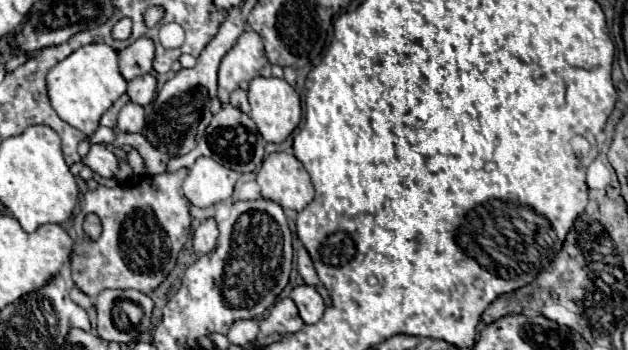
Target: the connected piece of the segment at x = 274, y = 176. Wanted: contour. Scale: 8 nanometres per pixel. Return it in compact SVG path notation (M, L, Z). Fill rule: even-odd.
M272 152L266 156L256 176L262 196L278 202L282 208L300 212L314 198L314 188L308 172L294 154Z

